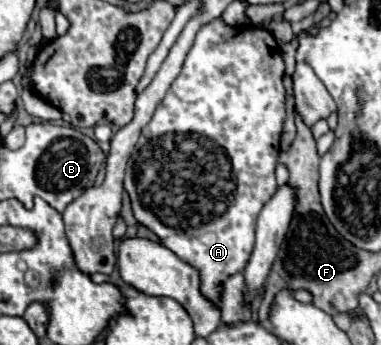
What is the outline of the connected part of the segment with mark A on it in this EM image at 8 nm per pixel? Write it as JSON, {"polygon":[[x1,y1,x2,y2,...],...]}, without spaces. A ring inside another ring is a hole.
{"polygon":[[222,17,210,21,206,27,202,27,194,39,194,45,190,49,190,53,186,55,186,61,182,65,180,75,174,79,174,83,170,85,166,97,162,99,162,103,156,107,152,121,142,129,142,135,128,159,128,167,126,167,126,177,124,177,124,189,130,195,132,201,132,211,138,223,146,225,150,231,154,231,160,239,162,245,166,245,170,251,174,251,182,261,186,261,188,265,192,265,198,273,200,273,200,291,206,299,210,299,214,305,220,303,220,293,222,293,222,283,234,275,244,271,250,253,254,249,254,227,256,227,256,217,262,211,266,199,270,199,270,195,274,195,274,191,278,189,276,185,276,161,280,153,280,133,282,133,282,123,286,119,286,91,282,85,282,77,284,77,284,61,280,55,280,47,276,43,276,39,272,37,270,31,260,29,260,27,232,27,228,23,224,23]]}

